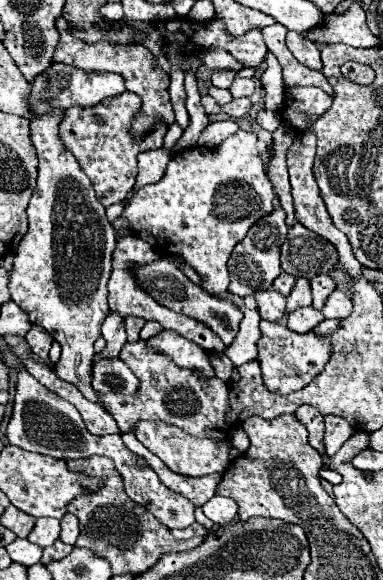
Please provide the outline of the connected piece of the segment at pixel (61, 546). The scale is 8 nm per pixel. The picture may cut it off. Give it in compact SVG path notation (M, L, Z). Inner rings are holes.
M56 540L52 546L48 546L48 548L44 548L44 556L42 556L42 564L48 564L48 562L52 562L52 560L60 560L60 558L64 558L64 556L68 556L70 552L72 552L72 548L74 546L68 546L68 544L64 544L62 540Z

